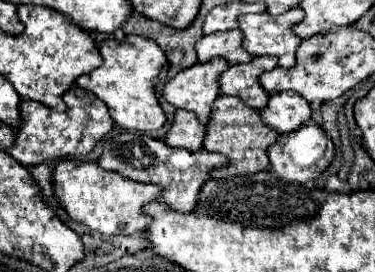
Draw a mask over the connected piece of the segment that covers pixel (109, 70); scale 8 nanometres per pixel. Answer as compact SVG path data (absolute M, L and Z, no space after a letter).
M129 34L123 40L109 38L99 44L103 64L93 72L87 72L75 80L79 88L89 90L109 108L113 122L127 130L155 130L165 124L165 114L155 98L155 82L159 70L167 68L167 58L163 50L147 38Z

